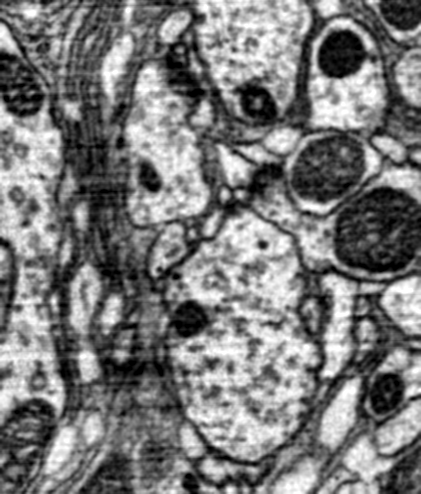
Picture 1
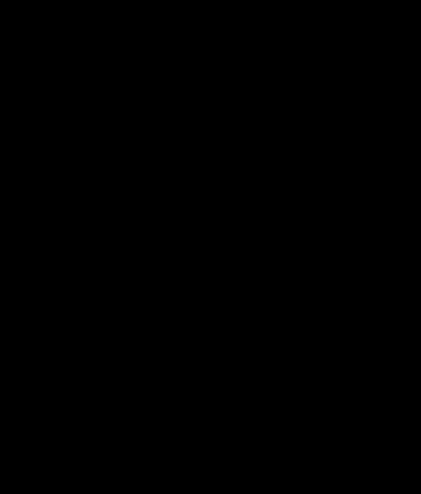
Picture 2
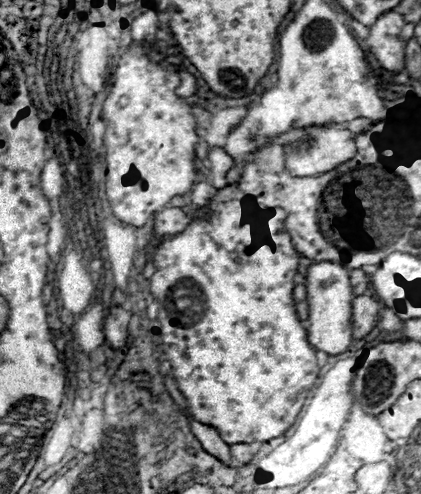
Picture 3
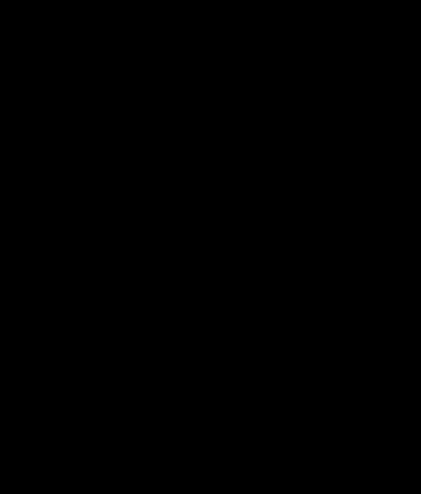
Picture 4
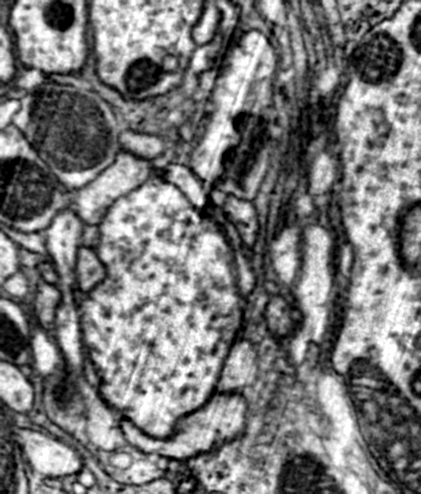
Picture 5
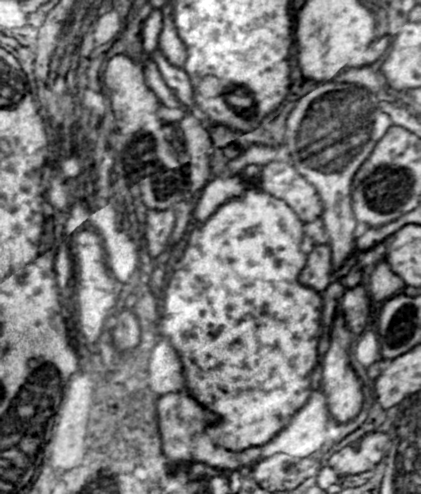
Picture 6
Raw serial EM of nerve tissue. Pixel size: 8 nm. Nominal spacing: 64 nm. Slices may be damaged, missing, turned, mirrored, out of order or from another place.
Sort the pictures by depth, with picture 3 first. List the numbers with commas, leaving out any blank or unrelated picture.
3, 1, 5, 6

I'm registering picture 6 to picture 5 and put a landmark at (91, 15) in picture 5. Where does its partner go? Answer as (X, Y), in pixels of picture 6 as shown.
(286, 33)

